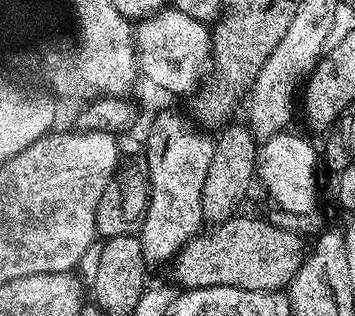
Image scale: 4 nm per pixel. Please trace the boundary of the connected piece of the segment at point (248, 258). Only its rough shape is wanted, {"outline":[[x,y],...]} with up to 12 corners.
{"outline":[[234,216],[172,259],[182,291],[284,291],[302,235]]}

